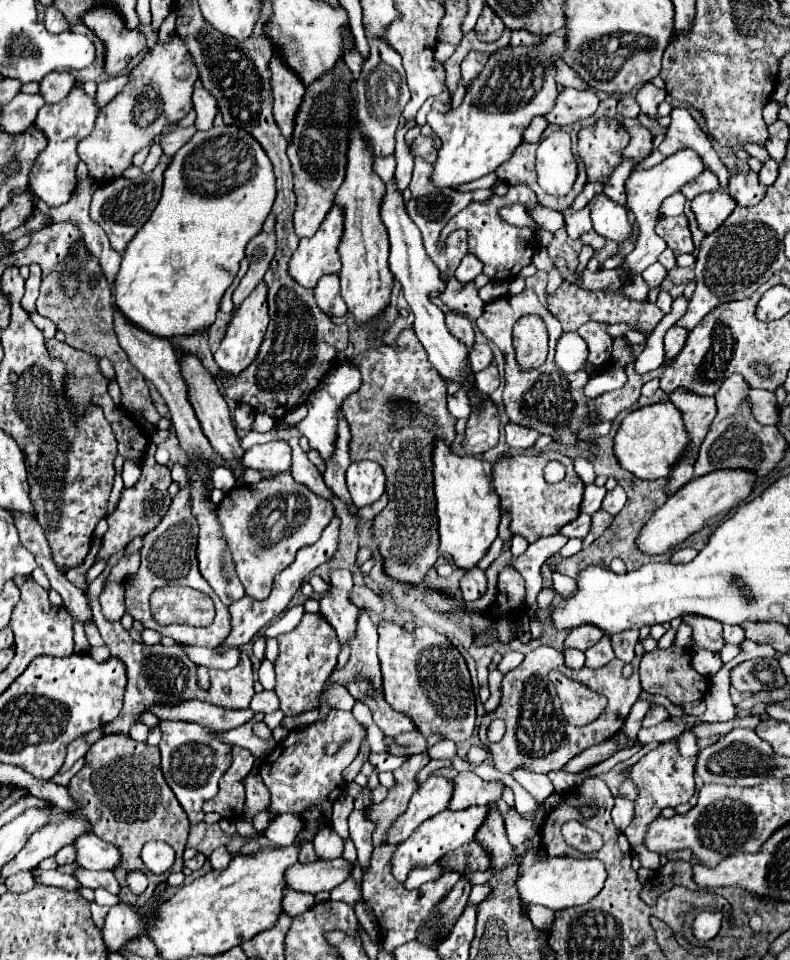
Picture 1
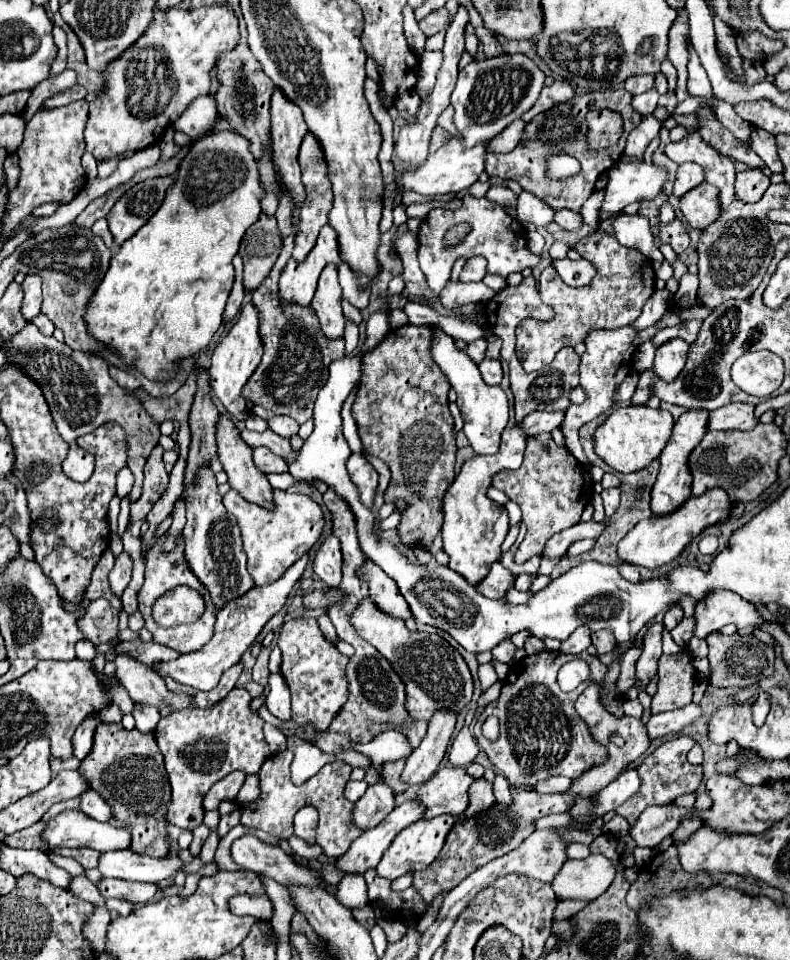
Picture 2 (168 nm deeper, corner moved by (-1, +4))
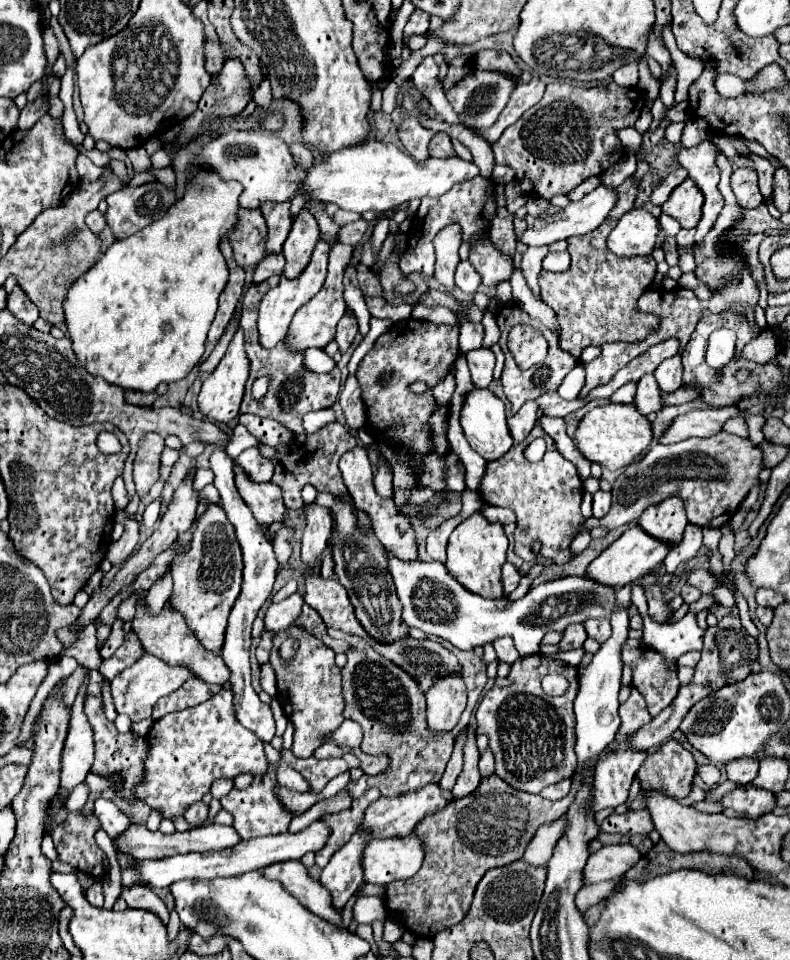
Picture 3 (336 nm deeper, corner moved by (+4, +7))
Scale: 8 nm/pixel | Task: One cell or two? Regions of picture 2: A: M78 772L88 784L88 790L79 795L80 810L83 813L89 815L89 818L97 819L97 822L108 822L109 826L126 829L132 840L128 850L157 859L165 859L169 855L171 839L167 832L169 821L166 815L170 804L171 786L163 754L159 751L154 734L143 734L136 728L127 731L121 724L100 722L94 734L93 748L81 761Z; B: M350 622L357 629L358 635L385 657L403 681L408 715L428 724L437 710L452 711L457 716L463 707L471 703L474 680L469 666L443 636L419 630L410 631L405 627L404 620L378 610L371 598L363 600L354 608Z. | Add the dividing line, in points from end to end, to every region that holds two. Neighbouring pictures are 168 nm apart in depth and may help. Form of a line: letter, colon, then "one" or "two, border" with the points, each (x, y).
A: two, border (88, 788), (92, 788), (111, 808), (111, 816), (108, 822)
B: one

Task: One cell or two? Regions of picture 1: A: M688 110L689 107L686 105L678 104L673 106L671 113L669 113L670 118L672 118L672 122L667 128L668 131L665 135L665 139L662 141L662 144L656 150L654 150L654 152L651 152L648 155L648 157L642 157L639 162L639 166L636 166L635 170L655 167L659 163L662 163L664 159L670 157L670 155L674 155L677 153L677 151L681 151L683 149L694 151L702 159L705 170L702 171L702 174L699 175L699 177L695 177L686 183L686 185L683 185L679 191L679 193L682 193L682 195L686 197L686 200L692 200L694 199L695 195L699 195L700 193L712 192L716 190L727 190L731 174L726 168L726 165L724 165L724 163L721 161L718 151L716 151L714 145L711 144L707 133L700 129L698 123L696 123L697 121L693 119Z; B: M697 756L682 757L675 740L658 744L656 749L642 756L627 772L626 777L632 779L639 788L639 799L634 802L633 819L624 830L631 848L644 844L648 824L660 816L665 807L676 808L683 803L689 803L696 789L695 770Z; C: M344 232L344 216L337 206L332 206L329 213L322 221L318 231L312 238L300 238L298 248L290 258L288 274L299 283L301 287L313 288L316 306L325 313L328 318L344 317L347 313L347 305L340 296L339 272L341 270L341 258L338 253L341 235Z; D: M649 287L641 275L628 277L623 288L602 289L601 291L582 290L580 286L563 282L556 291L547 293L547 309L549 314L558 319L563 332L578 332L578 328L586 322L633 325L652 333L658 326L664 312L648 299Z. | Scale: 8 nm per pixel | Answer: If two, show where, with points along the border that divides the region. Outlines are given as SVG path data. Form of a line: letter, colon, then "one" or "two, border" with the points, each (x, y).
A: two, border (705, 169), (707, 168), (716, 176), (721, 189)
B: one
C: two, border (338, 274), (324, 274), (312, 287)
D: two, border (623, 288), (622, 290), (630, 298), (646, 301)

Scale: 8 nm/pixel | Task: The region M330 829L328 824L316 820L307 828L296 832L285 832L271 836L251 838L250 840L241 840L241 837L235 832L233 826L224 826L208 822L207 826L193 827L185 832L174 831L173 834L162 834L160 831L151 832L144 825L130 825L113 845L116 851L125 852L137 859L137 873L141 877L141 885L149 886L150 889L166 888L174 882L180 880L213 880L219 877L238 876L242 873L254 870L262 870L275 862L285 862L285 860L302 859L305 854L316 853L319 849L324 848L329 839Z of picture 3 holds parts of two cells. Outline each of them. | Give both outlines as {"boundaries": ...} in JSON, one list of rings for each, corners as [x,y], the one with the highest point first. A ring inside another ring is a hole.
{"boundaries":[[[[316,820],[307,828],[296,832],[285,832],[271,836],[251,838],[241,840],[233,848],[225,850],[211,851],[204,853],[189,853],[170,856],[163,860],[143,860],[137,865],[137,873],[141,877],[141,885],[149,886],[150,889],[166,888],[174,882],[180,880],[213,880],[219,877],[238,876],[242,873],[254,870],[262,870],[275,862],[285,862],[285,860],[302,859],[305,854],[316,853],[324,848],[329,839],[330,829],[328,824]]],[[[208,822],[207,826],[193,827],[185,832],[174,831],[173,834],[162,834],[160,831],[151,832],[144,825],[130,825],[113,845],[116,851],[125,852],[137,859],[143,860],[163,860],[178,854],[189,854],[193,852],[204,853],[211,851],[225,850],[233,848],[241,842],[241,837],[235,832],[233,826],[224,826]]]]}

